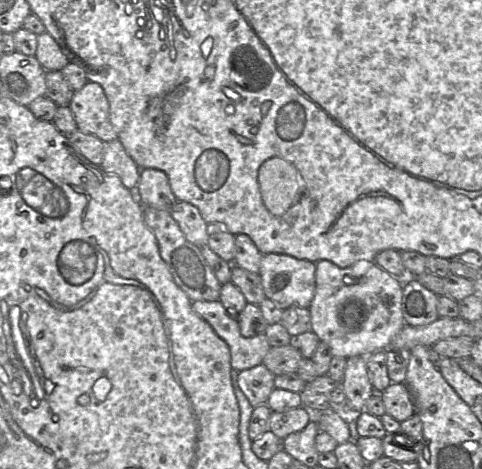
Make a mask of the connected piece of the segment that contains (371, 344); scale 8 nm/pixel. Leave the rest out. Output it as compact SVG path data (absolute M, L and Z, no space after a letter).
M321 260L316 265L316 287L313 300L309 306L311 331L321 342L326 343L335 357L351 358L390 348L391 342L406 325L402 313L402 296L404 278L397 278L374 261L358 261L349 267Z

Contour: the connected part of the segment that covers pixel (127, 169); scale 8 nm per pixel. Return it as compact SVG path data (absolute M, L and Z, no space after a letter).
M118 139L105 142L105 153L100 167L107 173L117 175L127 189L135 192L141 169Z

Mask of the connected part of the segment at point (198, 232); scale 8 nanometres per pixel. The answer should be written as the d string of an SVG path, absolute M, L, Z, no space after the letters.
M177 201L170 211L186 239L196 246L207 246L207 223L199 210L192 204Z

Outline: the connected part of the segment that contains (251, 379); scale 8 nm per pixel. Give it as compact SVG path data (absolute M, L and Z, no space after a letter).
M263 364L242 370L238 374L238 385L250 404L255 408L266 404L274 386L274 375Z

